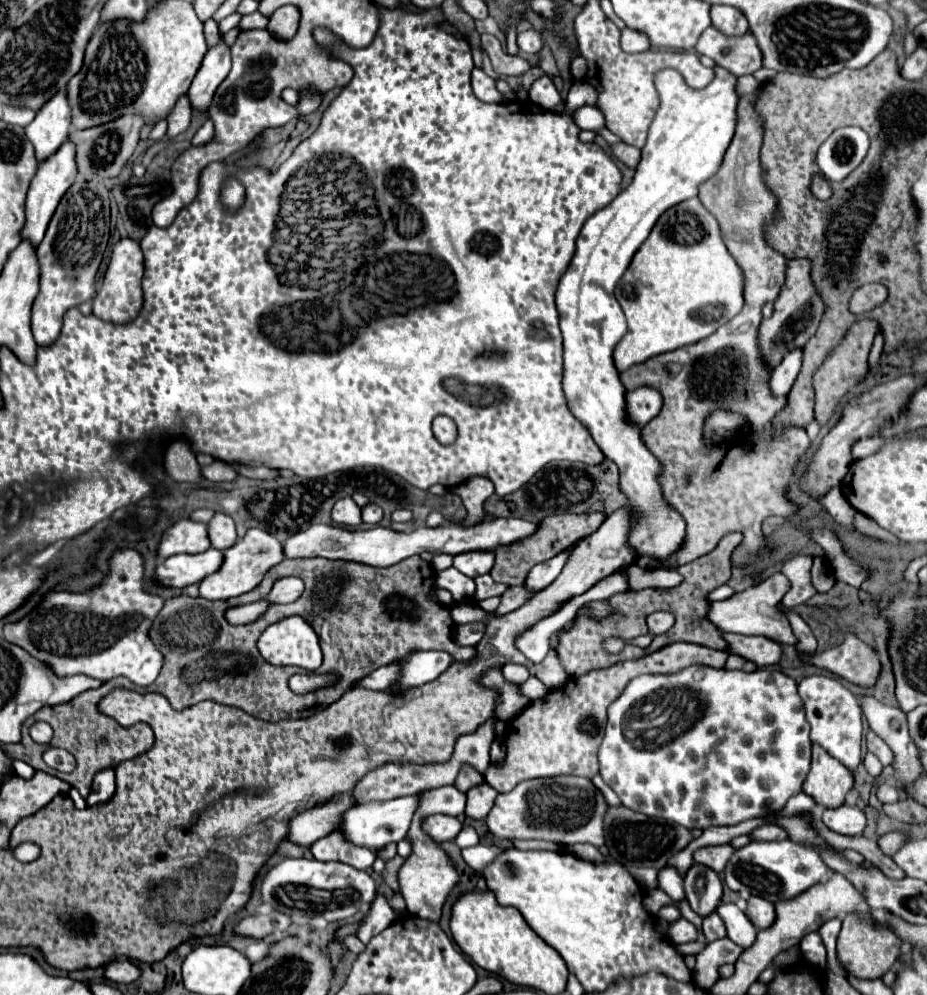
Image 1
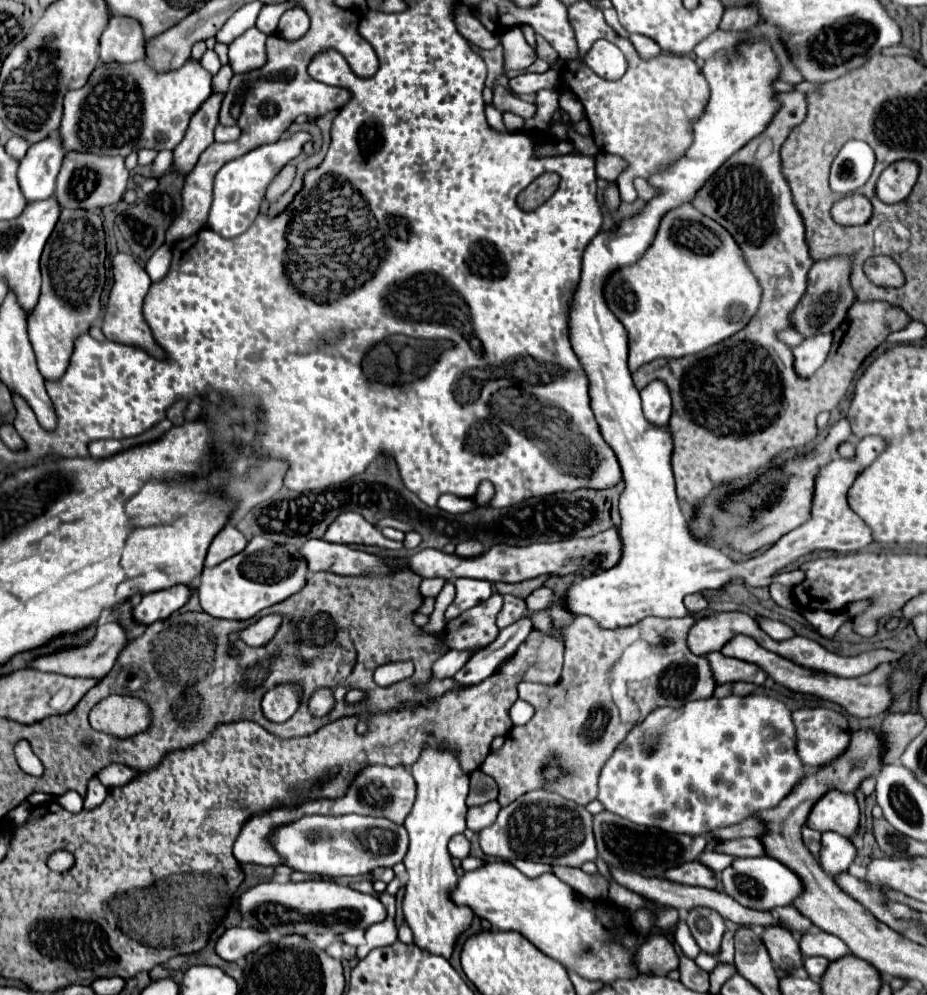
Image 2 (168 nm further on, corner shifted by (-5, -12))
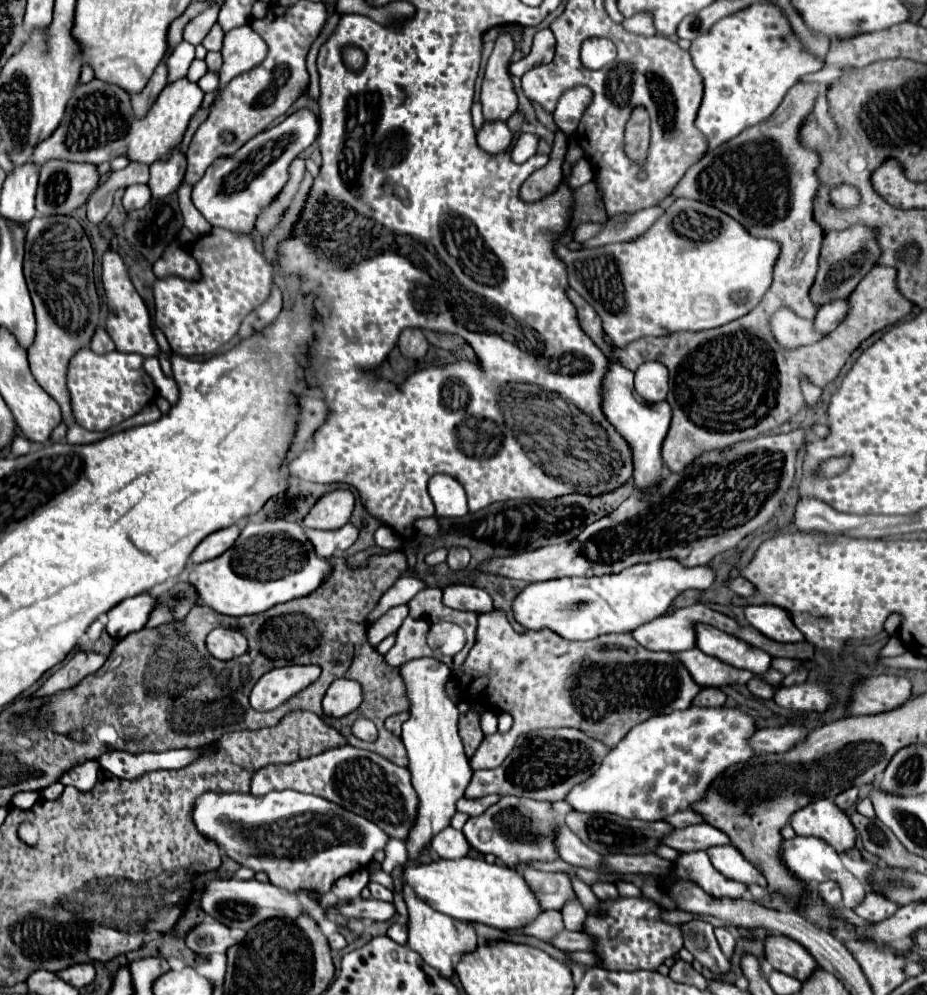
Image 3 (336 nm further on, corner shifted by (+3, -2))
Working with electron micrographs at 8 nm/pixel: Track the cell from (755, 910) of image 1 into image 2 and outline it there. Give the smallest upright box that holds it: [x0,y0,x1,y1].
[764,928,802,974]

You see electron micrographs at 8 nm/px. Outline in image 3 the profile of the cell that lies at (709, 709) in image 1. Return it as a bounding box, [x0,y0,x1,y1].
[566,706,756,820]

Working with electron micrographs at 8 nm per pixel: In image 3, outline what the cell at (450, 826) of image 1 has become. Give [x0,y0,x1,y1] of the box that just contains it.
[432,826,470,858]

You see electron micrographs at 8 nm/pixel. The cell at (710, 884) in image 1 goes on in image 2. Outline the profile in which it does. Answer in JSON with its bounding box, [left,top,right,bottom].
[686,908,724,956]

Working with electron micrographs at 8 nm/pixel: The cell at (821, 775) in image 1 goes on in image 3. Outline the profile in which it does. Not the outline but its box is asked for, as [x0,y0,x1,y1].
[790,800,856,852]

